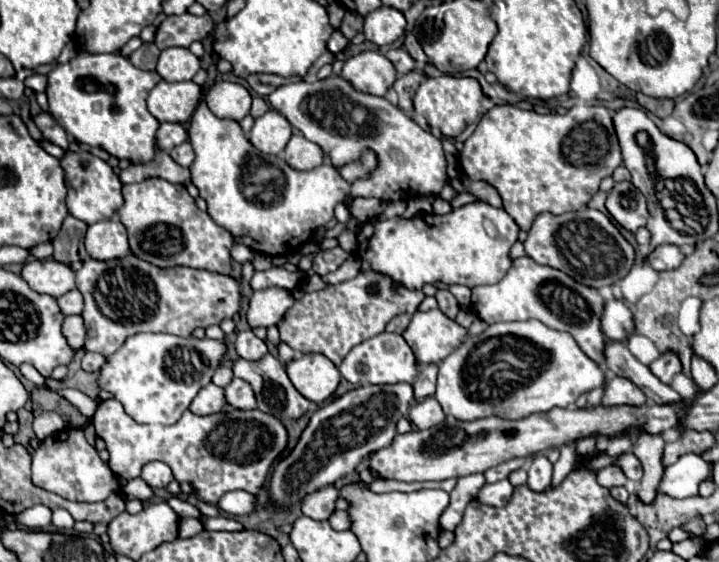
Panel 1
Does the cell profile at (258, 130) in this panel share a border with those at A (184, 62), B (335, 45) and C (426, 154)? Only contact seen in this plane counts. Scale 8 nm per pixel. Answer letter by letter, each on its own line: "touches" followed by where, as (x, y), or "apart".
A: apart
B: apart
C: touches (283, 116)

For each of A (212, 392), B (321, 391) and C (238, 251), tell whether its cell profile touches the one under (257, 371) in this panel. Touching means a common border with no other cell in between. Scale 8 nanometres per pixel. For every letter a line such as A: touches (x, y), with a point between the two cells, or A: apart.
A: apart
B: touches (295, 386)
C: apart

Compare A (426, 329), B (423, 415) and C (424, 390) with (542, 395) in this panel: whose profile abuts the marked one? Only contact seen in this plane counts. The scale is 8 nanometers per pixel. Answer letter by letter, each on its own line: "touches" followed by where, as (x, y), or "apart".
A: touches (453, 349)
B: touches (440, 405)
C: touches (436, 379)

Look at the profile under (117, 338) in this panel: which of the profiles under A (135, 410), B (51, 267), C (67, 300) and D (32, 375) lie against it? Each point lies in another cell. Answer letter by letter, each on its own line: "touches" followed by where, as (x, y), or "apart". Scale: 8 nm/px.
A: touches (151, 332)
B: touches (74, 279)
C: touches (82, 299)
D: apart

